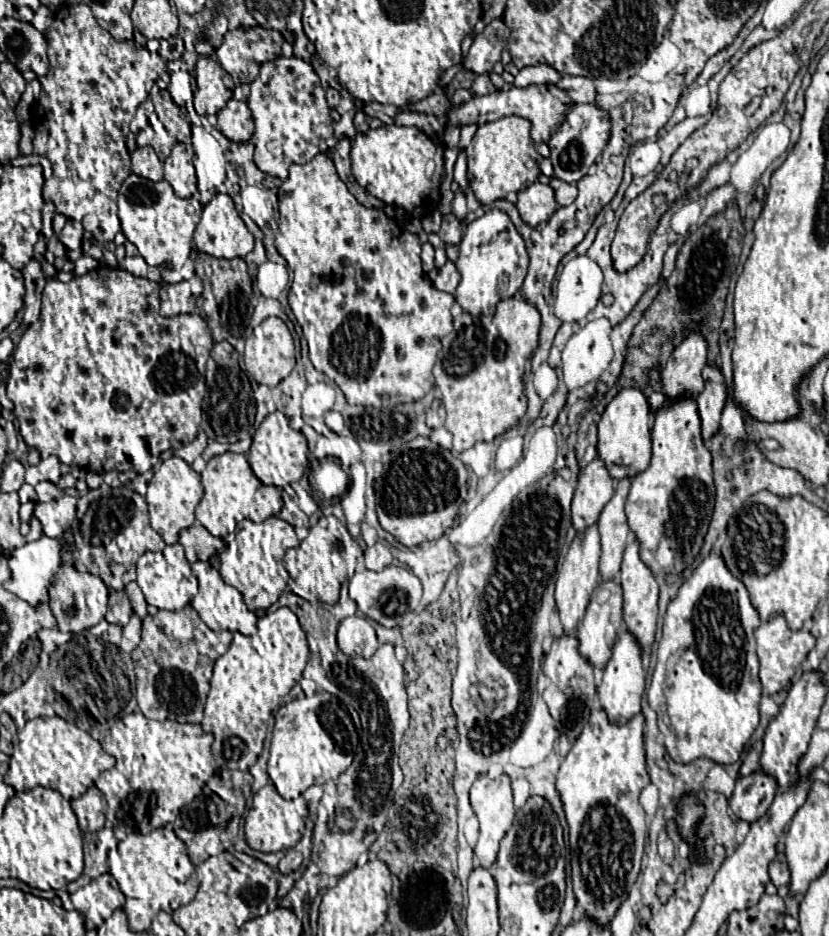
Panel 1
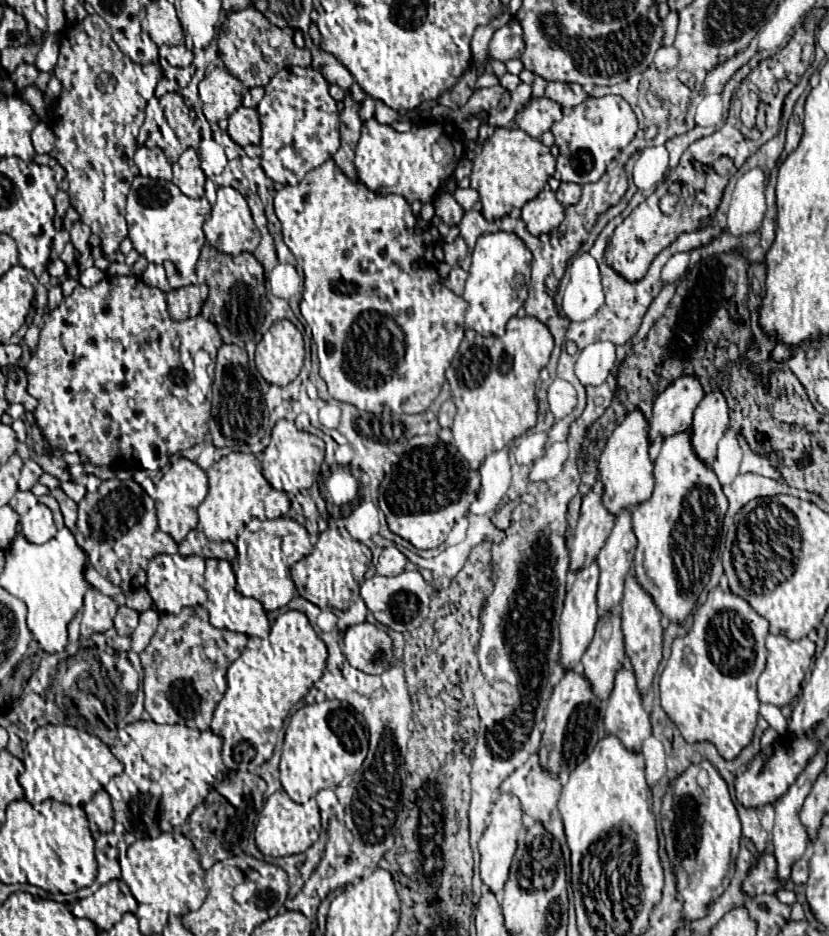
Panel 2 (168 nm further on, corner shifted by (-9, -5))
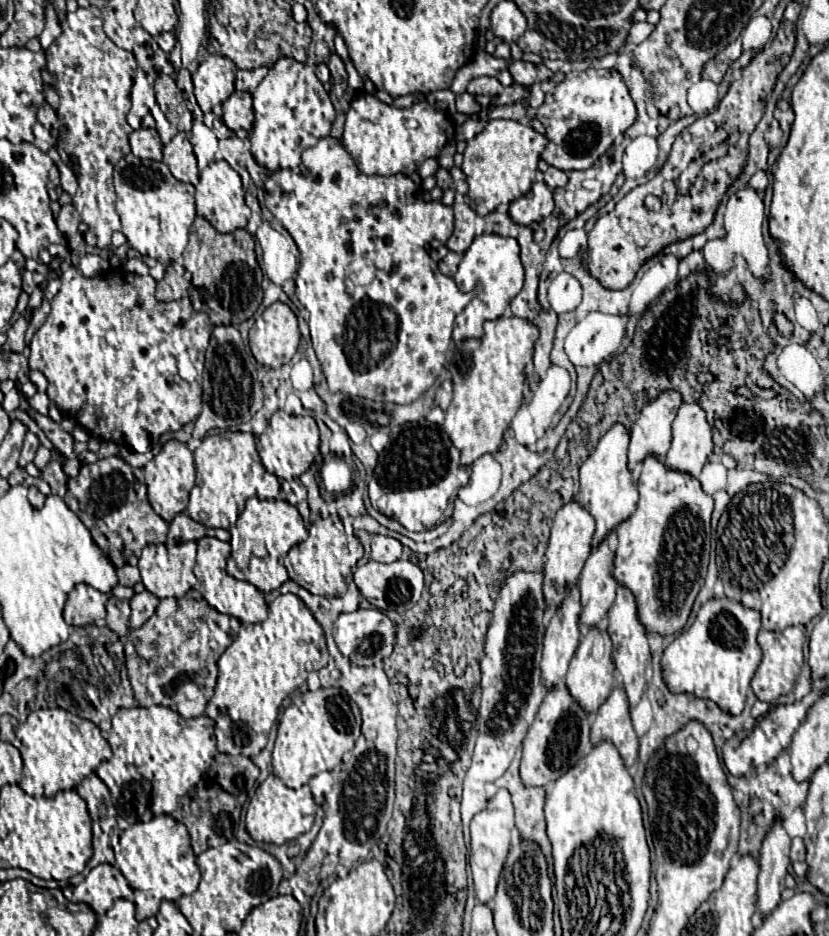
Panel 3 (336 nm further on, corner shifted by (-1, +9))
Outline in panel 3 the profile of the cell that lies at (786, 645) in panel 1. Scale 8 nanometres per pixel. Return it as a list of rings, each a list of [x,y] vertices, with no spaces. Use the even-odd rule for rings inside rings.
[[[786,628],[782,632],[768,632],[768,630],[758,632],[758,644],[762,648],[762,662],[752,678],[752,690],[758,700],[774,702],[778,696],[788,694],[792,690],[800,672],[800,664],[796,656],[800,654],[804,642],[806,642],[806,636],[798,628]]]

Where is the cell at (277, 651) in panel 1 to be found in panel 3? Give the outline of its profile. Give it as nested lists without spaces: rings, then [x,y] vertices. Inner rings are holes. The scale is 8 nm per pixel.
[[[282,594],[268,606],[268,618],[260,624],[242,623],[236,640],[226,648],[218,660],[218,684],[214,696],[206,706],[206,714],[216,722],[214,734],[218,740],[218,750],[224,754],[246,754],[256,756],[268,742],[270,728],[276,722],[278,708],[282,700],[296,690],[312,670],[320,670],[328,664],[326,640],[320,624],[314,620],[312,612],[296,594]]]

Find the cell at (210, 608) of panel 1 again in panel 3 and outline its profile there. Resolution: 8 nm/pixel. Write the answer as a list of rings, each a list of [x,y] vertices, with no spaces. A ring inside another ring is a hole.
[[[210,536],[198,540],[198,560],[196,560],[194,574],[196,574],[196,578],[198,578],[200,586],[202,586],[200,592],[202,592],[204,600],[212,608],[216,608],[218,612],[234,616],[240,622],[250,622],[250,624],[264,622],[268,606],[264,602],[262,592],[258,592],[258,588],[254,588],[250,582],[242,582],[242,580],[236,580],[236,578],[226,574],[228,556],[230,556],[230,544],[228,542],[222,542],[222,540],[210,538]]]

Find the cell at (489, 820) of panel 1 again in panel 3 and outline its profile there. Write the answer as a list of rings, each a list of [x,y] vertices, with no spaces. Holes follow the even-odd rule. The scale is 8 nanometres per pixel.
[[[498,788],[496,796],[488,800],[486,810],[478,812],[472,822],[470,822],[470,868],[472,868],[472,878],[476,886],[476,898],[478,902],[490,902],[496,892],[498,876],[502,872],[508,848],[510,848],[510,830],[514,828],[514,808],[512,808],[512,798],[506,788]]]

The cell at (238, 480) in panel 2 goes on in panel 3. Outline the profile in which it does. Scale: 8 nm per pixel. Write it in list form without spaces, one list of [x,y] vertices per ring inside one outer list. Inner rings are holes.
[[[224,432],[216,436],[206,436],[202,446],[194,452],[196,462],[196,484],[190,492],[188,516],[206,528],[230,528],[244,508],[244,502],[252,496],[256,498],[276,498],[280,492],[280,482],[274,474],[268,474],[258,462],[256,442],[252,434],[244,432]]]

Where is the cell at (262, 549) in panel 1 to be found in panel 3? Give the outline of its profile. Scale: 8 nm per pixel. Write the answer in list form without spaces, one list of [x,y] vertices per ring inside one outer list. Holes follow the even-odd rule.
[[[250,498],[246,502],[236,524],[230,528],[230,534],[232,534],[232,540],[229,541],[231,554],[227,560],[227,573],[238,580],[254,584],[260,592],[272,592],[288,580],[284,556],[294,544],[306,540],[308,536],[302,524],[302,516],[292,504],[284,500],[258,500],[258,498]]]

